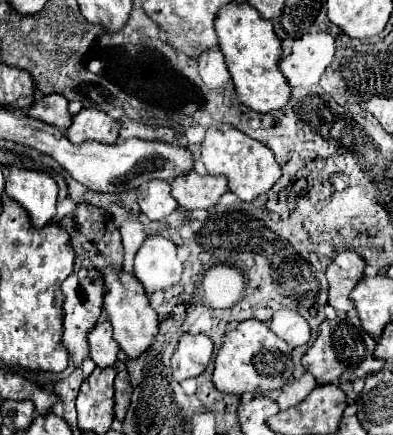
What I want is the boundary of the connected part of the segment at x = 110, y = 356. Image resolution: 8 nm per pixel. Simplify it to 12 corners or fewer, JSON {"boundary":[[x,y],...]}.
{"boundary":[[111,324],[89,332],[89,356],[103,370],[115,366],[119,344]]}

